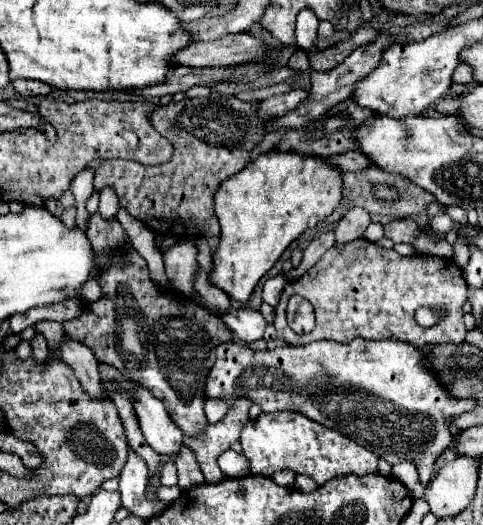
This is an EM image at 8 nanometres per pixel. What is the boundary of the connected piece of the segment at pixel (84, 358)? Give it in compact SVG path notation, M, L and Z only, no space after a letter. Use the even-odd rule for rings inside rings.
M64 336L62 344L60 344L60 354L62 354L62 360L74 368L76 378L80 380L84 392L88 392L90 396L96 396L96 398L104 394L104 390L100 386L98 360L88 346Z

